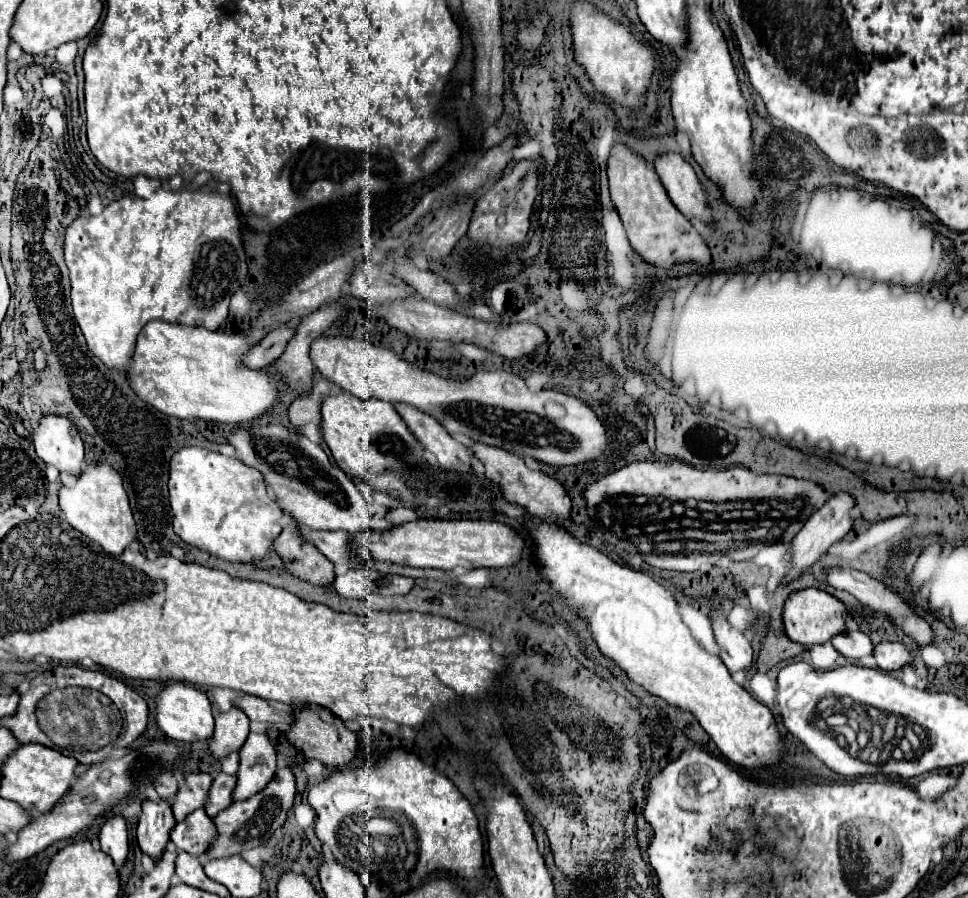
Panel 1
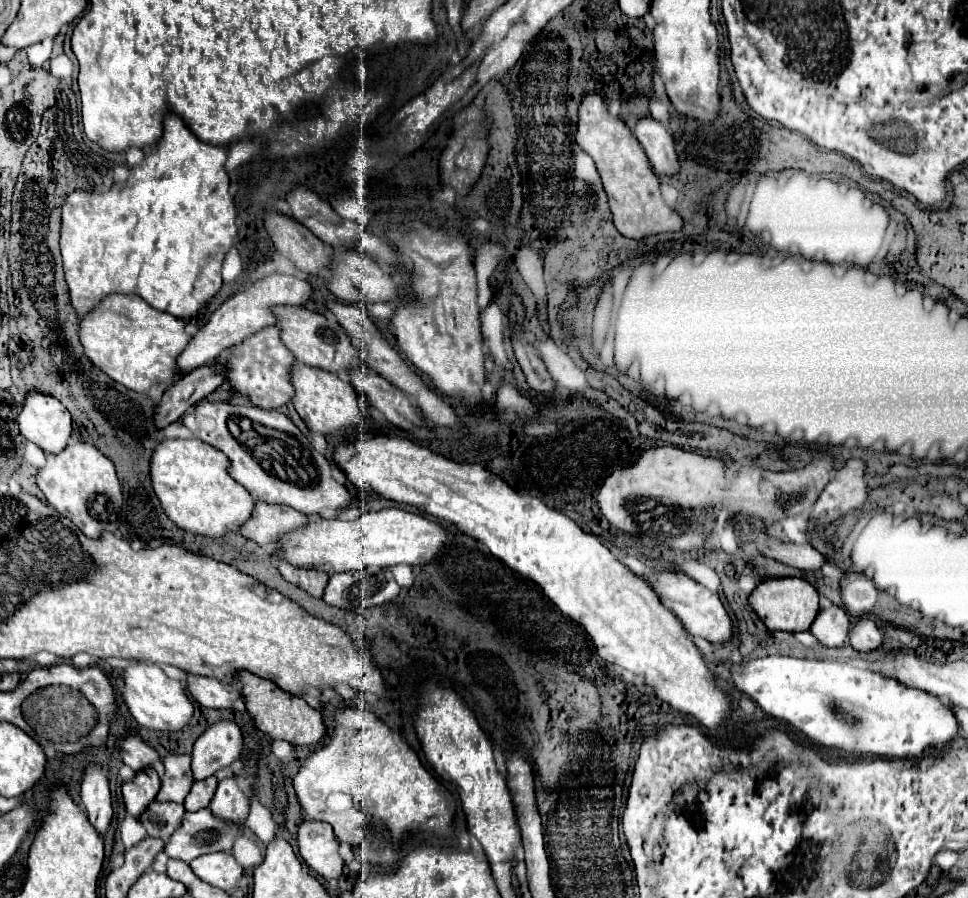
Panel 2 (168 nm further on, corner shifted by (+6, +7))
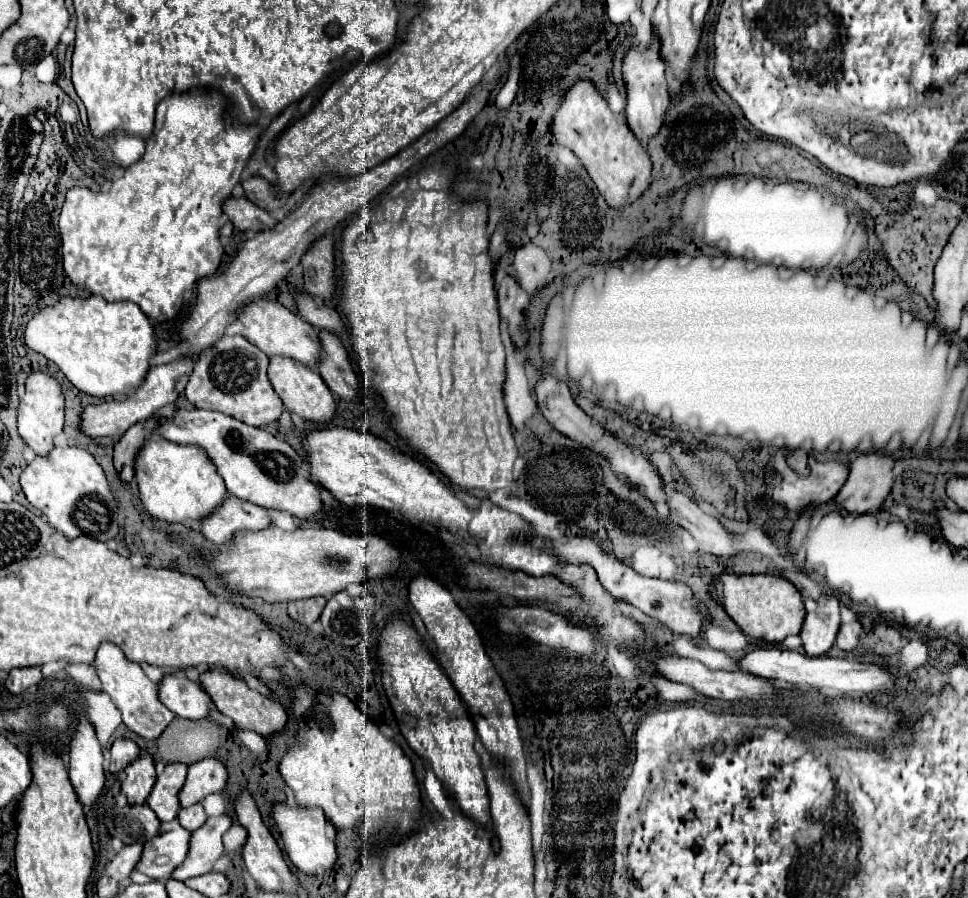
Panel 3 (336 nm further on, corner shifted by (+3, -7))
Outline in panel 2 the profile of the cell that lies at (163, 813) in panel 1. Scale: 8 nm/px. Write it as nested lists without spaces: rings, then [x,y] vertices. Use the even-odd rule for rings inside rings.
[[[154,768],[136,772],[132,780],[122,784],[122,796],[128,812],[134,818],[138,818],[146,810],[146,806],[156,798],[158,788],[160,788],[160,778]]]

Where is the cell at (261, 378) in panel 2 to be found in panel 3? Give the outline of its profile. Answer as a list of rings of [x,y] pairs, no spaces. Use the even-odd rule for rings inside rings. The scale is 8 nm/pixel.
[[[221,336],[213,348],[207,348],[193,370],[185,394],[191,404],[205,410],[217,410],[233,416],[249,426],[267,426],[277,422],[283,412],[283,402],[273,390],[269,376],[269,358],[243,336]]]

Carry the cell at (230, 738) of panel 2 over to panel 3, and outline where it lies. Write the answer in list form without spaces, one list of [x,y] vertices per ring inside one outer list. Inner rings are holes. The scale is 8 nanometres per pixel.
[[[205,758],[193,766],[189,766],[187,782],[181,790],[181,808],[201,802],[211,792],[225,790],[229,780],[229,772],[225,762],[217,758]]]

